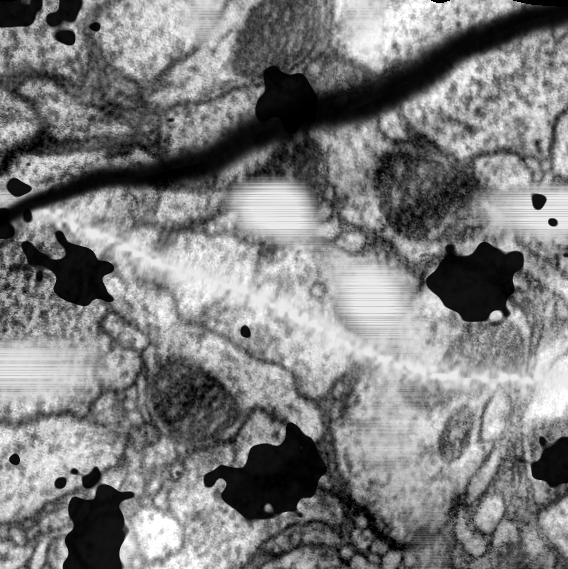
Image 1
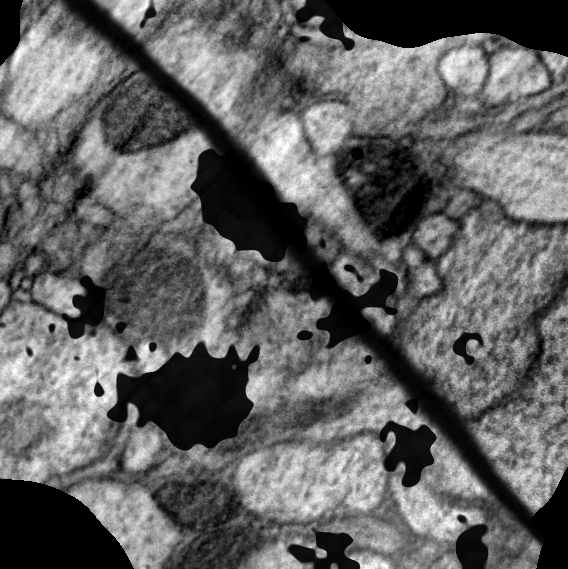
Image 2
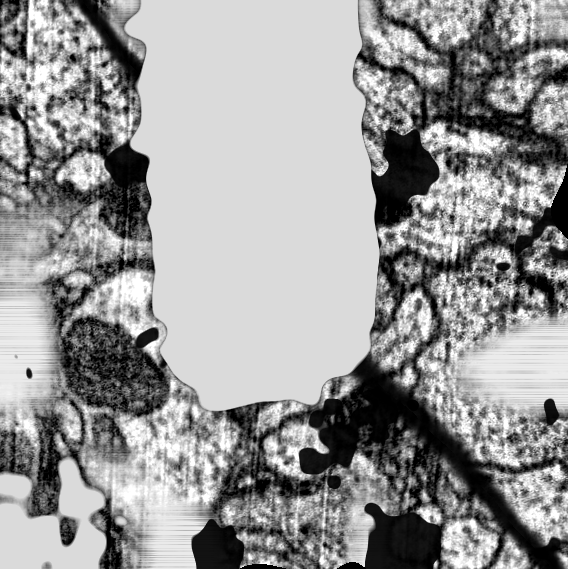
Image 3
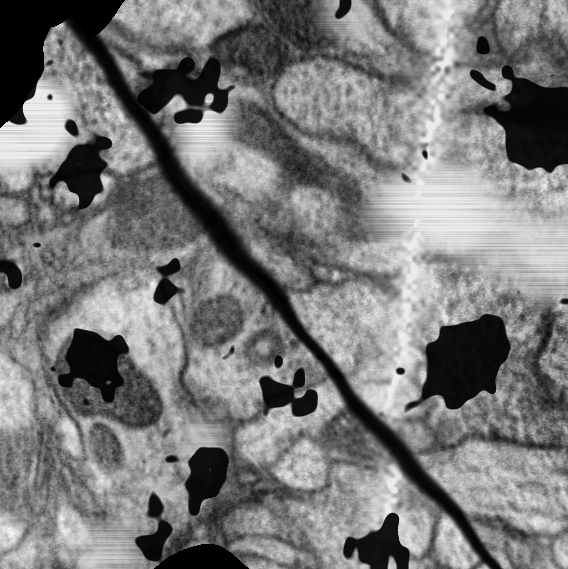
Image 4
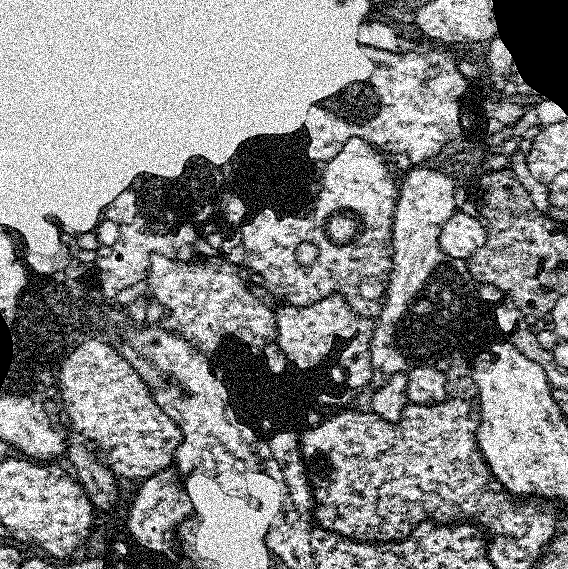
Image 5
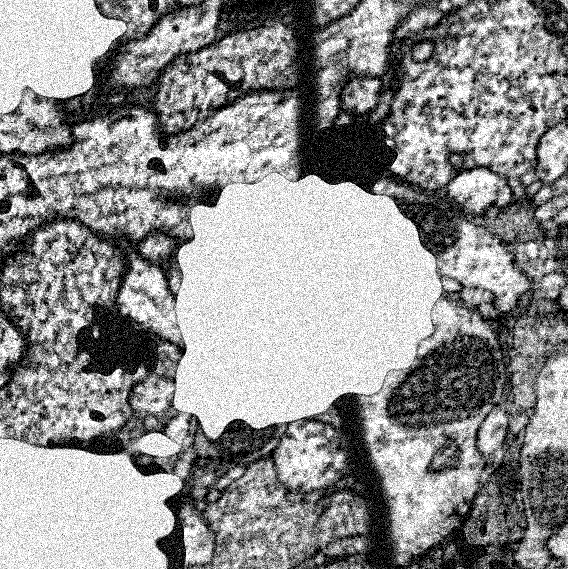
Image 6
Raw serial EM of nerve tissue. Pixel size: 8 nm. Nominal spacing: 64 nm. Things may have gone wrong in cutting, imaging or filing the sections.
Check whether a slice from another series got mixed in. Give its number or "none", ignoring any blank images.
none

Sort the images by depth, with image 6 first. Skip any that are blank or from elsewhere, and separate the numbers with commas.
6, 3, 1, 4, 2, 5

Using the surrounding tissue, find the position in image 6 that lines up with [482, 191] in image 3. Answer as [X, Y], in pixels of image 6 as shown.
[84, 177]

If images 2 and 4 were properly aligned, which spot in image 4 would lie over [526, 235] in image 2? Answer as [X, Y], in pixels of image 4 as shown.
[491, 425]

